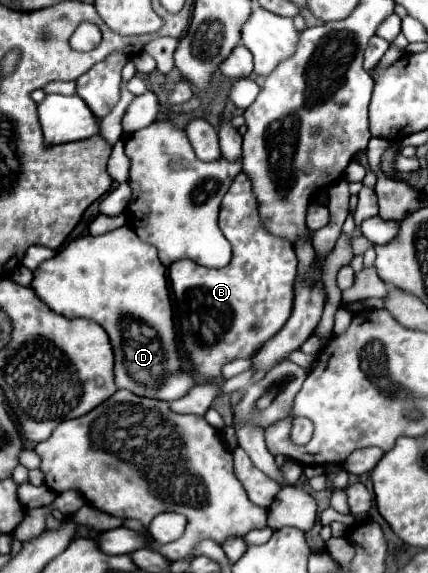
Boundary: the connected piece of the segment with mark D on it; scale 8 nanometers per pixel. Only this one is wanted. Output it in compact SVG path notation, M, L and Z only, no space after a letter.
M129 225L99 237L83 235L73 239L57 251L55 259L41 263L33 275L33 291L51 311L69 319L91 319L107 331L115 351L115 383L119 389L129 389L139 397L169 403L185 397L197 385L197 377L191 373L191 359L183 357L178 348L176 313L169 297L165 267L161 265L155 247L143 243Z

